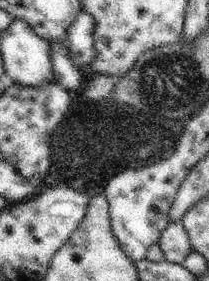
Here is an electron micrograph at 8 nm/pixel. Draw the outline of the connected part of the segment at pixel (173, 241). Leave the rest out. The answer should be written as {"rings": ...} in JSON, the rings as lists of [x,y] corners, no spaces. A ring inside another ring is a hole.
{"rings":[[[182,221],[171,222],[161,233],[158,244],[164,259],[174,264],[182,264],[193,251]]]}

